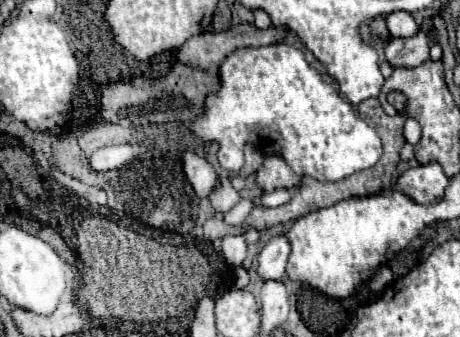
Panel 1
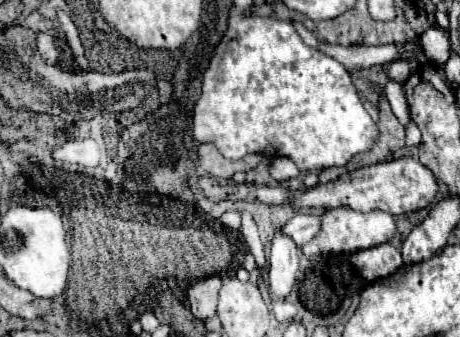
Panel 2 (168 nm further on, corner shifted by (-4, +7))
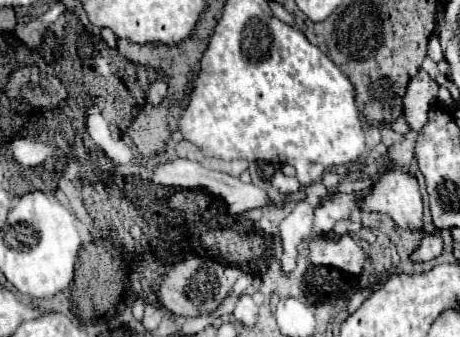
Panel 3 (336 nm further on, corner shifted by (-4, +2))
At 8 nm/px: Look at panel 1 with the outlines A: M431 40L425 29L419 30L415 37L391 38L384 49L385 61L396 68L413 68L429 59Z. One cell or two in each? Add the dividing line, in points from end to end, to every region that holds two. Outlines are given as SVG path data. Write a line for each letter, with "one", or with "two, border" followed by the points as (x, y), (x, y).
A: one

